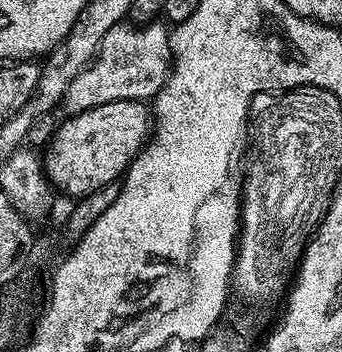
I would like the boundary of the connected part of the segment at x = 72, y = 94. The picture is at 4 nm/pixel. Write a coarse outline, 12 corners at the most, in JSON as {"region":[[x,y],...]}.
{"region":[[125,20],[66,88],[65,115],[155,99],[172,73],[163,21]]}

